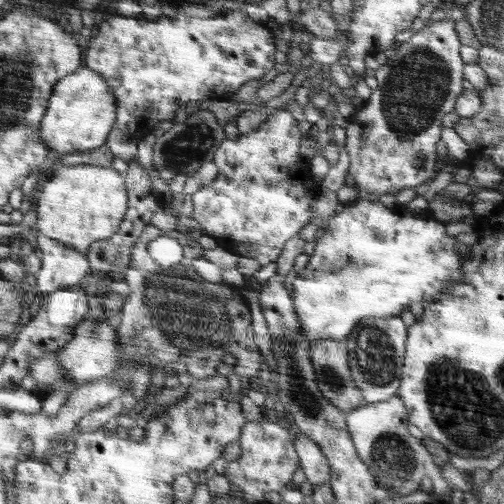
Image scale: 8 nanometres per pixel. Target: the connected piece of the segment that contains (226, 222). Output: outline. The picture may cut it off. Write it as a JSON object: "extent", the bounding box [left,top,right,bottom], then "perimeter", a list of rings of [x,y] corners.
{"extent":[190,110,318,266],"perimeter":[[[275,110],[258,128],[239,133],[235,140],[225,137],[213,156],[218,176],[210,184],[202,184],[190,198],[194,203],[193,219],[200,224],[204,235],[215,238],[218,246],[225,246],[232,254],[248,256],[266,266],[276,259],[286,242],[298,235],[313,216],[318,184],[313,180],[309,161],[300,157],[301,132],[298,120],[290,110]]]}

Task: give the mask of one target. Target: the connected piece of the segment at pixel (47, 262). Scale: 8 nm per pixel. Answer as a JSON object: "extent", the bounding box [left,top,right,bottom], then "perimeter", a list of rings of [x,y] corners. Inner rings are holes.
{"extent":[32,231,88,302],"perimeter":[[[39,231],[32,233],[34,245],[42,251],[41,267],[37,273],[38,295],[42,302],[44,293],[79,285],[88,275],[86,255]]]}

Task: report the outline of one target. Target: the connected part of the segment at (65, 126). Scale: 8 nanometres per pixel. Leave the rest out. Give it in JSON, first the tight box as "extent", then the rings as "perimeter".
{"extent":[41,66,117,157],"perimeter":[[[83,66],[58,82],[52,98],[49,99],[49,108],[41,122],[41,138],[47,143],[55,157],[67,154],[87,154],[89,150],[97,149],[107,142],[111,130],[116,128],[116,122],[117,97],[114,96],[109,83],[101,73]]]}

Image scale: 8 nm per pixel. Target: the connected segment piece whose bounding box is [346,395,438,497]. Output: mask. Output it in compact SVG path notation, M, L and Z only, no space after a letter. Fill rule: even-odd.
M394 395L390 400L360 405L346 413L347 429L358 457L370 468L376 479L379 496L406 496L420 489L420 482L430 474L438 474L438 465L421 440L408 431L409 413L404 401Z

